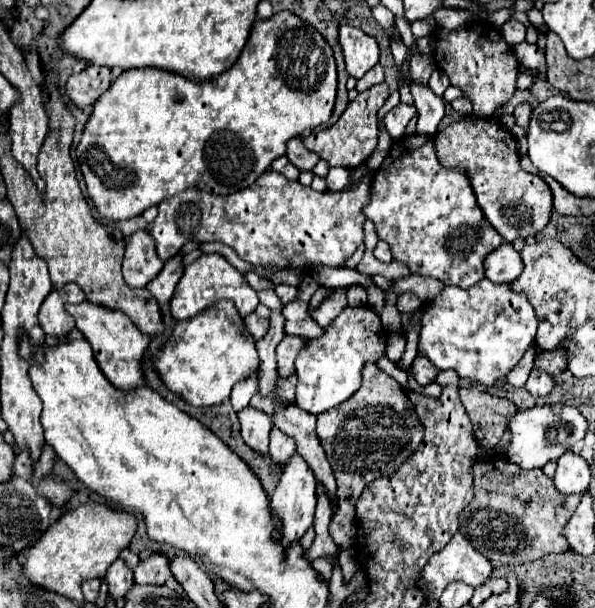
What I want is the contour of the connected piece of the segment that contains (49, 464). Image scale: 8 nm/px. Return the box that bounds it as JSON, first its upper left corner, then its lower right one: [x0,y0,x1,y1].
[33,444,56,485]

